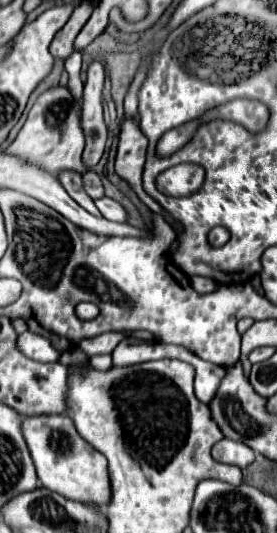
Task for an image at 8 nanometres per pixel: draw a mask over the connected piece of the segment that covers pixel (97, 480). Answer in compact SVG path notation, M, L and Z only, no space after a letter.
M69 415L25 417L23 433L37 469L37 477L47 489L57 491L59 495L69 497L73 501L93 501L101 507L109 505L111 481L107 459L77 433Z

